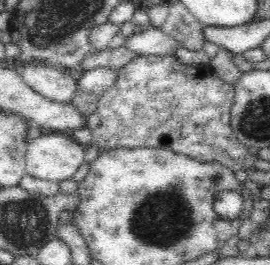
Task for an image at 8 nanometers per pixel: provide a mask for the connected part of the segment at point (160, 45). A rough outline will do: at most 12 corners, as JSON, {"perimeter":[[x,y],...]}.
{"perimeter":[[152,26],[122,44],[136,55],[172,55],[180,43]]}

